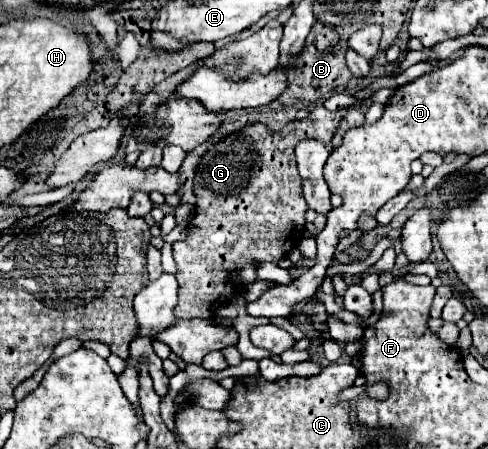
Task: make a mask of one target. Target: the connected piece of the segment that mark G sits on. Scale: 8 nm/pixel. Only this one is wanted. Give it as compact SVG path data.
M324 106L312 108L308 118L312 120L296 120L284 126L280 132L270 132L262 124L246 126L242 132L236 132L222 142L218 142L200 162L198 166L198 178L196 178L196 216L190 222L192 228L186 228L186 240L174 242L174 260L178 266L178 306L174 308L176 318L192 320L192 318L210 318L214 310L222 300L228 300L232 296L232 288L228 284L236 284L236 274L244 270L246 264L252 264L258 268L264 262L274 262L282 256L286 256L292 248L298 246L304 230L304 214L308 210L306 200L302 196L302 178L296 168L296 156L294 148L296 142L302 142L304 138L320 138L320 142L330 144L332 136L336 134L336 128L340 120L344 118L344 112L348 108L340 108L338 112L328 112Z

